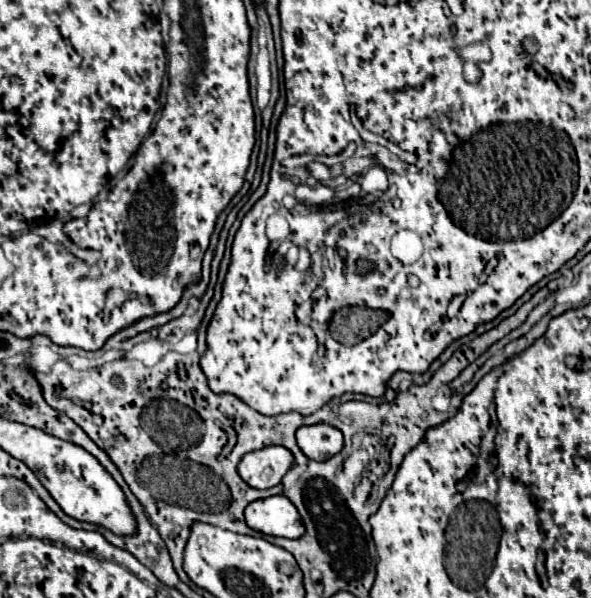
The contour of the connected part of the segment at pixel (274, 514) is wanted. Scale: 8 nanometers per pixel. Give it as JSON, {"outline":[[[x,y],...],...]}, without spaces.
{"outline":[[[279,495],[249,503],[245,509],[245,521],[251,529],[267,535],[297,539],[305,533],[295,505]]]}

